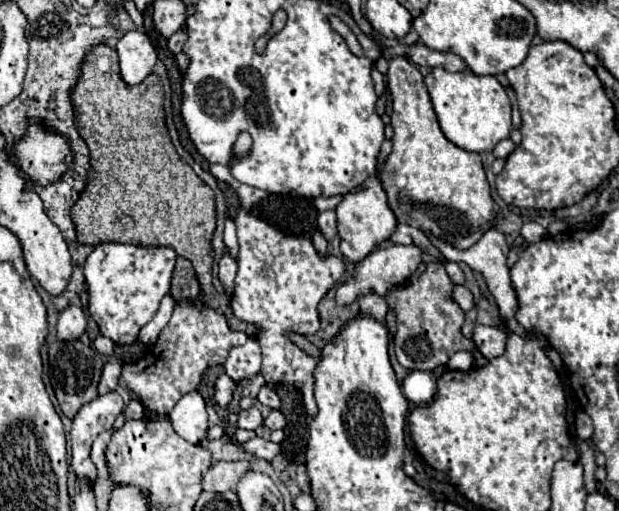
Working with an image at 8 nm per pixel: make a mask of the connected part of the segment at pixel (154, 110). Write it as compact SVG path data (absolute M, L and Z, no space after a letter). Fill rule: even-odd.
M98 44L90 48L80 64L80 78L74 86L70 98L74 104L74 116L78 122L80 136L84 138L90 150L90 170L86 178L86 186L80 192L80 198L72 206L72 222L76 226L76 236L80 244L98 246L102 242L124 242L124 244L138 244L138 246L172 246L178 256L184 256L192 262L198 282L204 292L204 302L208 308L216 310L218 314L226 316L226 322L232 330L240 330L256 334L256 328L250 324L242 324L234 318L228 296L216 294L212 288L212 228L216 228L216 214L214 214L214 192L194 174L194 170L176 154L168 130L164 124L164 88L156 74L146 76L146 80L138 86L128 86L118 70L110 70L106 74L96 72L94 58L98 54L110 54L114 62L118 56L106 44Z

